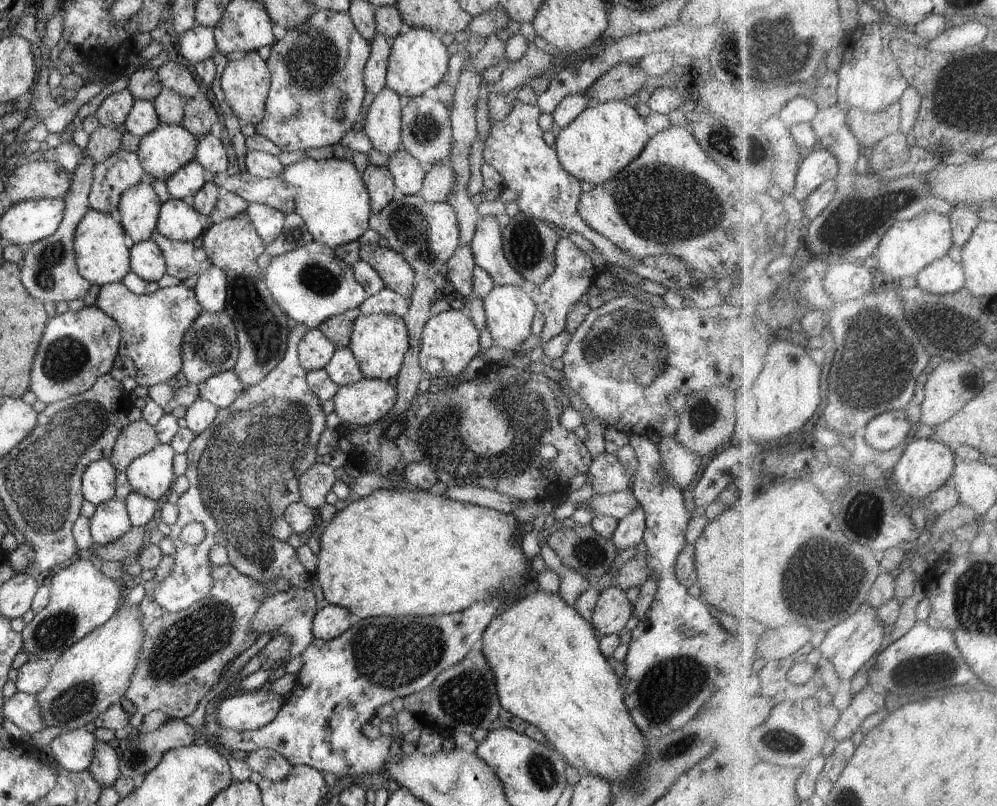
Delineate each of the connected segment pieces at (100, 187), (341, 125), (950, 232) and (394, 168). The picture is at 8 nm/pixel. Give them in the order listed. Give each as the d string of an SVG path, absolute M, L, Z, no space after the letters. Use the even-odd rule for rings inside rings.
M120 149L111 154L93 168L89 207L111 213L117 208L121 194L145 179L144 174L145 170L136 151Z
M317 9L304 24L288 30L282 40L273 44L271 55L266 59L271 72L271 85L264 118L255 125L256 133L271 140L281 152L300 152L307 148L335 145L349 130L363 127L362 100L367 91L363 72L370 53L371 43L358 32L347 12ZM338 110L344 110L341 120L336 119Z
M938 211L922 212L915 219L897 222L889 229L876 252L878 269L892 276L895 284L909 276L918 278L930 264L949 255L955 245L955 228L951 216Z
M400 148L389 155L386 165L396 188L400 188L406 196L419 194L427 173L426 167L419 160L406 149Z

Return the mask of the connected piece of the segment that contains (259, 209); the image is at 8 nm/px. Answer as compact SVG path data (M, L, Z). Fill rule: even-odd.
M249 203L244 214L250 219L265 245L270 244L280 236L285 219L283 212L262 203Z

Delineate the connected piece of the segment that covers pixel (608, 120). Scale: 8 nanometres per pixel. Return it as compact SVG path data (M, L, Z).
M625 101L591 103L568 126L556 132L554 150L568 174L579 181L601 185L611 181L644 150L651 139L647 128L645 118Z

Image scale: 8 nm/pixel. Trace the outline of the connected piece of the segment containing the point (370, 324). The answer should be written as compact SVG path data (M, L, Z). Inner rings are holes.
M384 313L360 315L353 322L349 349L354 353L364 378L390 380L401 369L409 349L409 334L404 319Z

